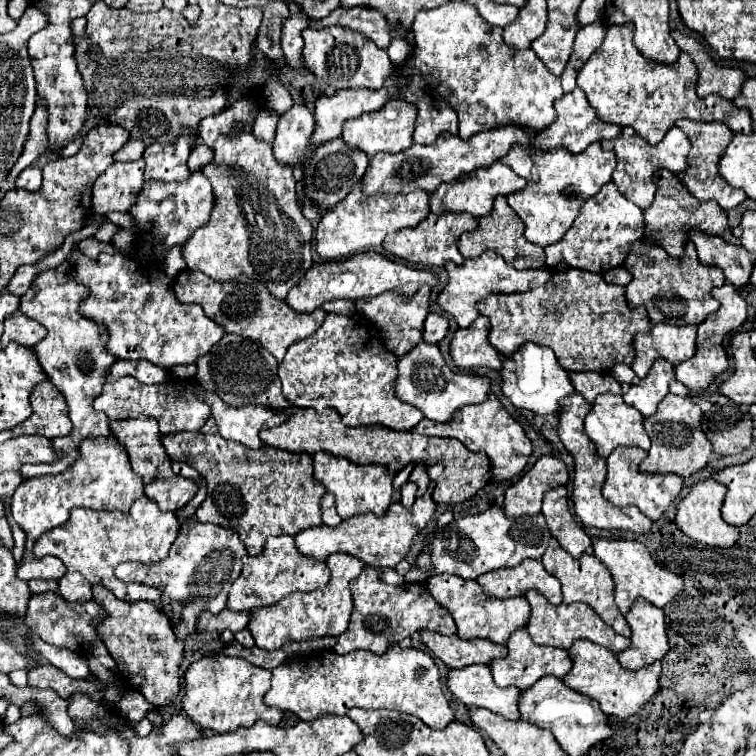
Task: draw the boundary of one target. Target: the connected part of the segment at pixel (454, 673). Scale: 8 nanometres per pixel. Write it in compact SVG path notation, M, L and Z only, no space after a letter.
M486 664L450 670L446 678L448 690L466 706L482 706L508 720L518 720L518 688L500 688L494 684Z

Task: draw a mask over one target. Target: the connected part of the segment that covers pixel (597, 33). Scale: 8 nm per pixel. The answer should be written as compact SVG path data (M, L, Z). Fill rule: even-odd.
M594 22L594 24L578 30L576 40L574 40L574 50L572 50L570 60L560 76L564 92L572 92L576 88L578 70L592 56L592 52L602 44L602 40L604 40L604 24L602 22Z

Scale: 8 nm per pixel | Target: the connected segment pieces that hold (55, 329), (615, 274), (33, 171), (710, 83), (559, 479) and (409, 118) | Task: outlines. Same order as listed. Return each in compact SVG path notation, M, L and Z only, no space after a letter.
M62 262L58 268L38 274L20 302L20 310L28 314L28 318L38 320L48 330L46 340L38 342L38 346L34 346L34 352L38 356L40 366L48 374L48 378L64 394L70 410L70 420L72 420L72 434L52 440L52 448L60 452L60 456L52 464L22 466L20 474L26 480L32 476L46 476L46 474L54 476L64 472L78 460L80 444L86 438L108 438L110 434L106 414L96 412L92 402L102 392L102 386L106 382L104 374L114 364L116 358L110 358L110 354L102 350L102 334L98 334L98 326L94 326L94 322L78 314L78 302L82 302L86 294L88 294L86 286L74 280L74 266L70 266L68 262Z
M618 266L618 268L614 268L614 270L608 270L604 278L606 278L606 282L622 284L622 286L626 286L626 284L630 282L630 274L626 274L626 270L624 270L622 266Z
M28 166L16 178L16 188L22 188L22 190L36 190L40 184L42 184L42 172L38 166Z
M672 30L672 38L680 46L682 52L692 56L692 60L698 68L698 84L696 84L698 96L704 98L708 94L718 94L722 98L732 100L740 94L742 82L746 80L742 70L728 68L728 66L720 68L694 36L686 36L678 30Z
M542 456L536 464L514 482L504 494L504 514L518 518L522 514L538 514L546 490L566 484L568 468L560 458Z
M388 100L380 110L366 112L358 118L346 120L342 128L342 140L352 150L362 150L366 156L376 152L400 152L412 144L412 132L416 122L416 108L402 100Z

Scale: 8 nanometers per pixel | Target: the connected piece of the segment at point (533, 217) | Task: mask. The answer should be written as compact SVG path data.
M600 142L590 144L580 154L572 154L566 148L530 148L528 156L530 158L520 158L520 176L526 178L526 186L518 192L508 194L506 200L508 206L526 224L526 238L538 246L550 246L564 238L582 206L582 200L594 196L606 182L610 182L616 158L610 150L602 150Z

